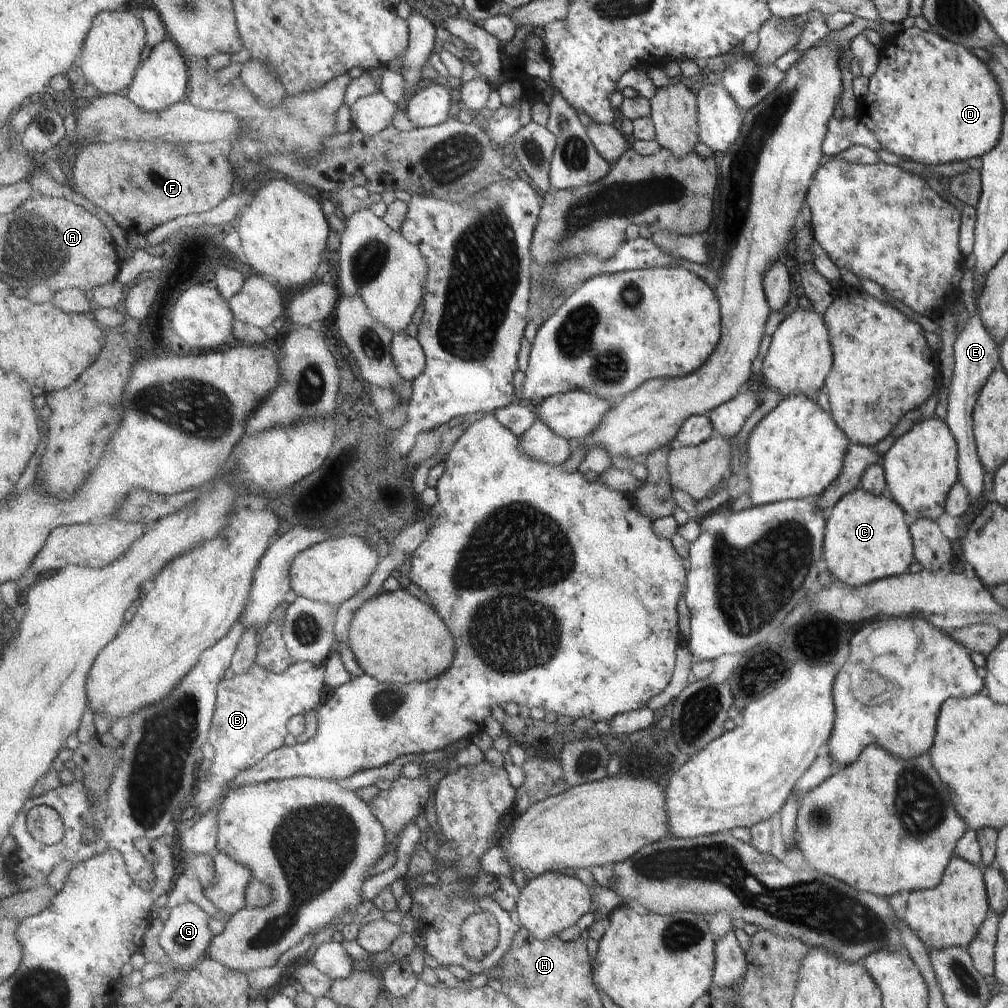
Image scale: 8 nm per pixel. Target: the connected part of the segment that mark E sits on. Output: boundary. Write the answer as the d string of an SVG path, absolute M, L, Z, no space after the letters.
M976 305L976 310L972 312L972 316L969 317L964 322L964 328L962 328L962 332L960 332L953 344L953 375L948 393L948 412L944 421L957 444L958 481L966 488L972 508L972 505L978 506L982 502L982 496L984 496L983 478L985 474L984 467L980 464L980 459L976 452L972 412L979 392L986 384L989 376L994 372L994 365L999 361L999 344L992 338L990 330L984 326L984 322L980 318L978 305Z

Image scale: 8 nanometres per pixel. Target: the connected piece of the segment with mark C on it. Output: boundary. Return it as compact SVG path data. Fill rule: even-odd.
M861 486L845 494L829 510L824 526L824 559L827 569L840 582L848 586L859 587L891 576L900 576L907 572L915 556L913 540L909 530L909 519L905 512L891 499L884 496L874 496Z

